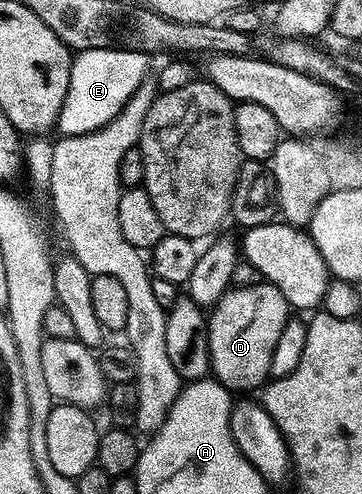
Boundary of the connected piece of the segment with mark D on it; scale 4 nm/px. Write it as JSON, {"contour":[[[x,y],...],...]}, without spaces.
{"contour":[[[262,282],[247,288],[232,287],[207,316],[211,376],[235,394],[247,394],[250,388],[266,385],[271,376],[273,349],[288,319],[289,305],[277,286]]]}

